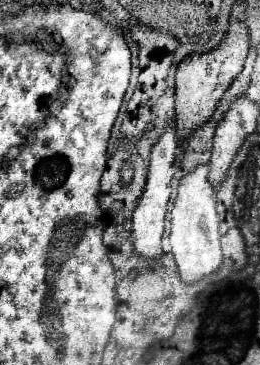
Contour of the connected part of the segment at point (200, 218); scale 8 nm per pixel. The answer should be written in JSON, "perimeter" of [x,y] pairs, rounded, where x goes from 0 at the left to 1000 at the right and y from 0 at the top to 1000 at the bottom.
{"perimeter":[[[758,455],[735,477],[704,482],[688,532],[658,575],[658,685],[681,718],[688,756],[712,778],[750,778],[858,734],[858,690],[842,668],[842,603],[827,521],[796,488],[804,455]]]}

